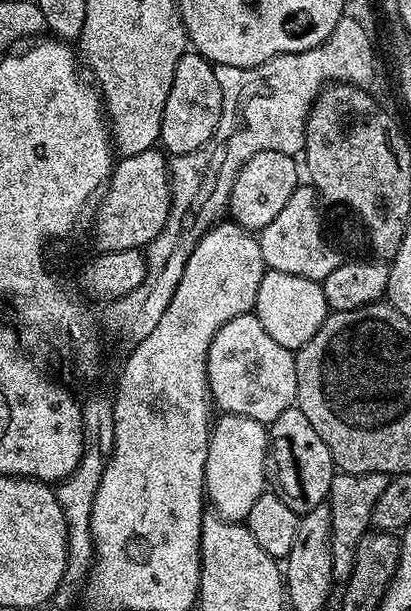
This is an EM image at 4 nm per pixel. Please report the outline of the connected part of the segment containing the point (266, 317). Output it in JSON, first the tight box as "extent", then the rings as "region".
{"extent":[254,270,329,350],"region":[[[271,270],[265,271],[258,286],[258,298],[254,315],[262,322],[266,334],[278,342],[278,346],[299,350],[318,334],[322,322],[329,314],[323,283],[319,280],[302,278],[298,274],[282,274]]]}

